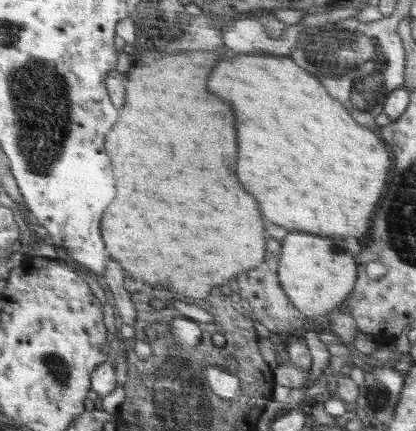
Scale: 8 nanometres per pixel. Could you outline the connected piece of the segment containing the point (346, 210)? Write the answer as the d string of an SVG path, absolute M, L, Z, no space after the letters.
M235 53L218 60L208 89L234 107L234 115L238 117L238 145L242 145L242 153L238 153L238 177L242 177L242 187L258 197L262 215L268 221L287 228L289 233L306 231L322 237L350 235L360 239L370 227L370 217L376 201L382 197L392 167L390 147L382 145L370 128L360 127L342 102L330 97L316 79L288 55Z

